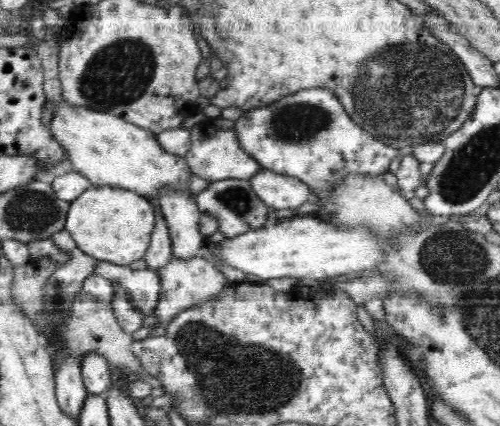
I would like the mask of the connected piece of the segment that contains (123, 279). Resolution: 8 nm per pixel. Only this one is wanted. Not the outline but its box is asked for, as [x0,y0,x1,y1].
[95,260,160,316]

